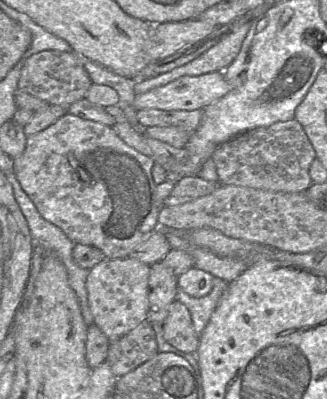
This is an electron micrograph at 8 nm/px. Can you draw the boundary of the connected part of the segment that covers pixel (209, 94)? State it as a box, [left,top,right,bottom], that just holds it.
[135,71,231,110]

